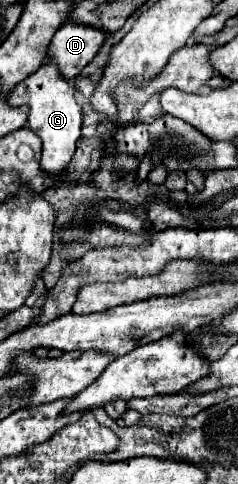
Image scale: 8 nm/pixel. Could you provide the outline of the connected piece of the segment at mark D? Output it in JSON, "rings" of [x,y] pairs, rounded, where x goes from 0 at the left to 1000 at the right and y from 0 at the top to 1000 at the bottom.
{"rings":[[[286,43],[218,81],[210,126],[252,138],[269,163],[311,163],[403,118],[445,76],[454,68],[412,56]]]}

